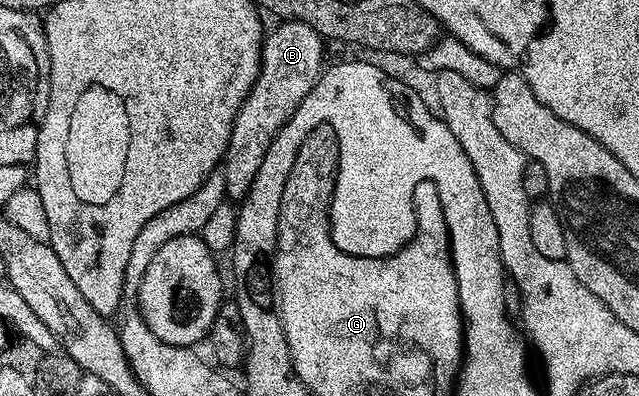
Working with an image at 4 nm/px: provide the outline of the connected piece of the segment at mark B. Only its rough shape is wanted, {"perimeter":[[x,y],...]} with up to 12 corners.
{"perimeter":[[299,20],[262,41],[236,114],[226,195],[248,194],[272,138],[324,71],[323,37]]}

